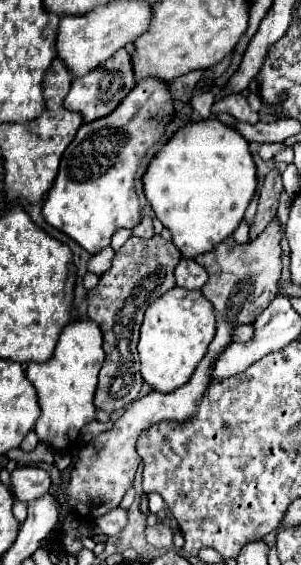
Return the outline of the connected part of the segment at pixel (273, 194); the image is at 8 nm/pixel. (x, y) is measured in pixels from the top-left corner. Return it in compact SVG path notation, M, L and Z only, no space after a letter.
M273 169L265 181L261 183L261 193L259 193L259 207L257 207L257 215L251 223L249 229L249 241L253 241L265 227L267 223L273 219L273 215L277 213L277 205L279 205L279 193L283 191L283 181L281 175Z

